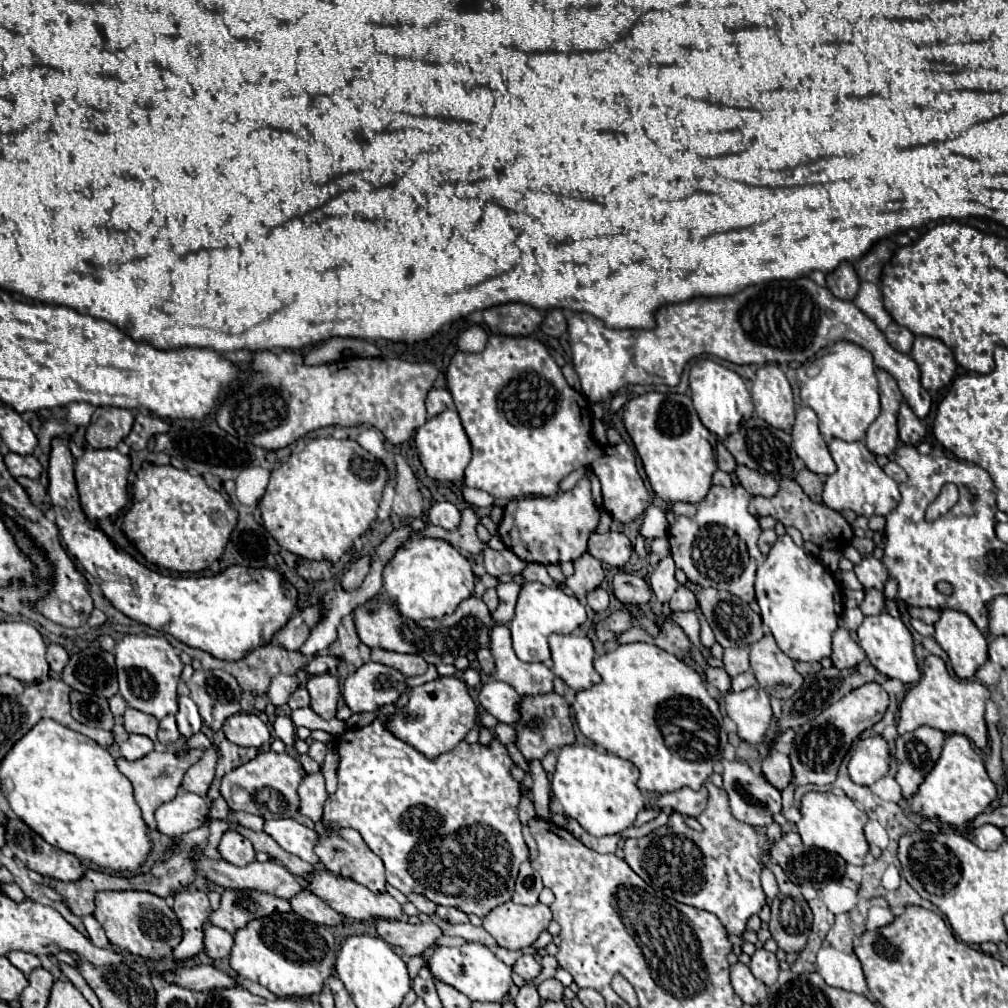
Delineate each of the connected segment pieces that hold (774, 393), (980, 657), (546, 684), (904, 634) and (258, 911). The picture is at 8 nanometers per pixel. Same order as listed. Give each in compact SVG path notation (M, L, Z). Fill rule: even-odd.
M764 365L756 371L752 401L758 417L776 429L790 433L794 425L792 387L778 365Z
M944 609L938 617L938 621L934 623L934 639L936 643L948 653L950 657L950 665L954 669L954 673L960 677L960 679L970 679L974 677L976 669L986 661L988 657L988 643L984 639L984 635L978 631L978 627L974 625L974 621L962 613L962 611L956 611L956 609Z
M494 625L492 633L490 633L490 651L494 655L494 673L492 679L496 681L504 681L510 683L520 695L544 695L544 693L552 693L552 681L554 681L554 673L544 665L544 663L526 663L520 661L512 649L512 641L510 641L510 631L506 625Z
M886 611L874 617L864 617L862 625L858 627L858 639L860 639L860 647L864 649L866 657L882 675L900 679L906 685L916 683L920 679L920 671L918 671L916 657L914 657L914 639L908 627L902 623L902 619L892 617Z
M224 891L222 893L222 903L220 909L216 909L210 915L210 921L226 929L228 933L236 933L246 925L246 921L254 917L266 917L270 913L288 913L290 903L280 897L270 897L268 893L258 893L258 891Z

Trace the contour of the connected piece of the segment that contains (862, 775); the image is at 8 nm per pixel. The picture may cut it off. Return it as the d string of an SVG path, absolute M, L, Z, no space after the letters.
M880 735L862 737L854 745L854 753L848 763L848 773L854 783L870 787L888 773L888 763L890 763L888 743Z

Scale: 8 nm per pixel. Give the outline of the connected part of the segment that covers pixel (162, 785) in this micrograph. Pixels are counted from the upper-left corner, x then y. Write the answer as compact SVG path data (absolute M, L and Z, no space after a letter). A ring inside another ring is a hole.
M192 749L192 751L186 753L184 757L180 757L180 755L172 753L172 751L162 751L162 753L152 751L152 753L140 757L140 759L136 759L136 761L128 761L128 759L124 759L124 757L116 759L118 771L120 771L122 775L126 775L128 781L132 783L132 787L134 787L134 799L136 799L138 807L142 809L142 815L144 815L144 821L146 821L148 829L152 829L152 831L156 829L156 821L154 821L154 811L156 811L156 807L176 797L178 787L180 787L180 783L182 783L182 777L184 777L186 769L188 769L194 761L198 761L200 757L202 757L202 751L200 751L200 749Z

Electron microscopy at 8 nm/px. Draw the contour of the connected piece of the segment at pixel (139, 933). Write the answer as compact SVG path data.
M98 891L94 917L104 927L110 943L146 959L160 959L172 953L182 939L182 927L162 897L146 891Z

